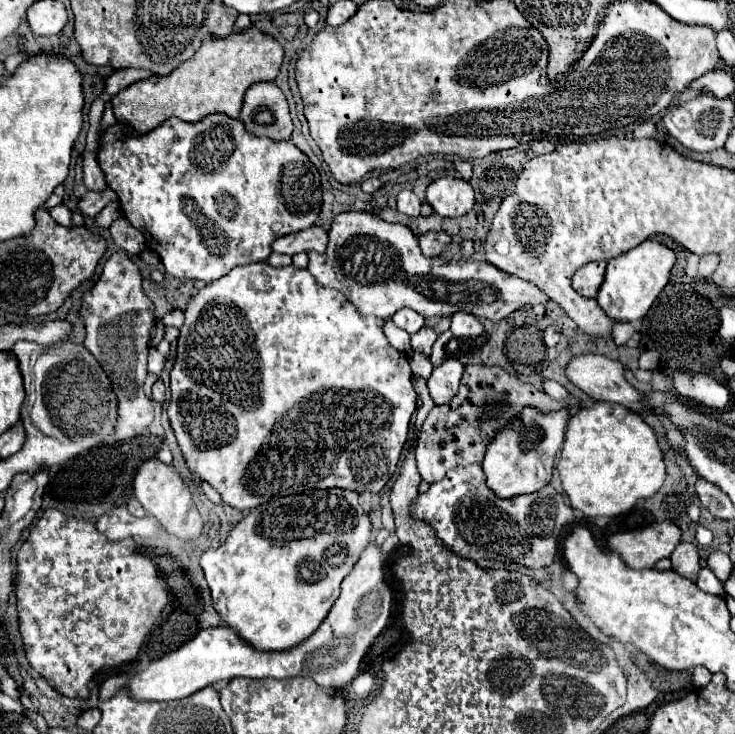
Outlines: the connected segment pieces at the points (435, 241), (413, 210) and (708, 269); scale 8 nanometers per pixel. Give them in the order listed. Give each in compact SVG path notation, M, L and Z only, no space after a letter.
M428 231L428 233L420 235L418 241L420 241L420 249L424 251L426 257L438 257L442 253L442 249L446 247L446 243L450 243L450 235L444 231Z
M400 191L398 197L398 211L410 217L420 216L420 199L412 191Z
M702 255L700 263L698 263L698 275L704 277L704 279L710 277L714 273L716 265L718 265L718 257L716 255Z

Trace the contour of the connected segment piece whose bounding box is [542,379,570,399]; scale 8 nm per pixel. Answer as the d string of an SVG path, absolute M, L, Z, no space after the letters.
M544 379L542 383L544 383L544 391L546 391L546 393L554 399L563 399L570 395L568 391L566 391L566 389L564 389L564 387L562 387L559 383L556 383L556 381Z

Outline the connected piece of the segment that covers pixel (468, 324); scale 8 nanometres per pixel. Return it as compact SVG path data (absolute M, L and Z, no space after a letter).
M456 313L452 317L452 327L450 329L456 337L478 337L478 335L484 333L482 323L468 313Z

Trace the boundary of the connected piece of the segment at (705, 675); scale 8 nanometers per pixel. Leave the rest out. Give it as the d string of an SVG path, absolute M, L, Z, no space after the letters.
M696 667L694 673L692 673L692 687L694 687L694 689L704 687L704 685L710 681L710 677L712 677L712 673L710 673L708 669L704 669L704 667Z

